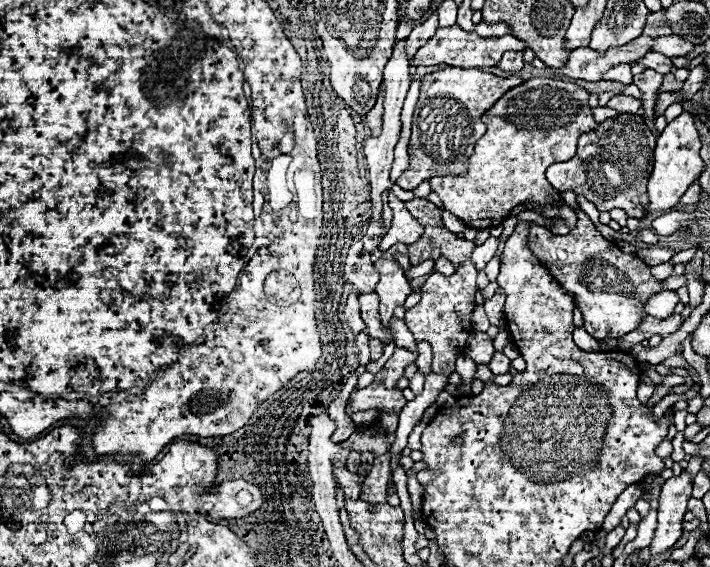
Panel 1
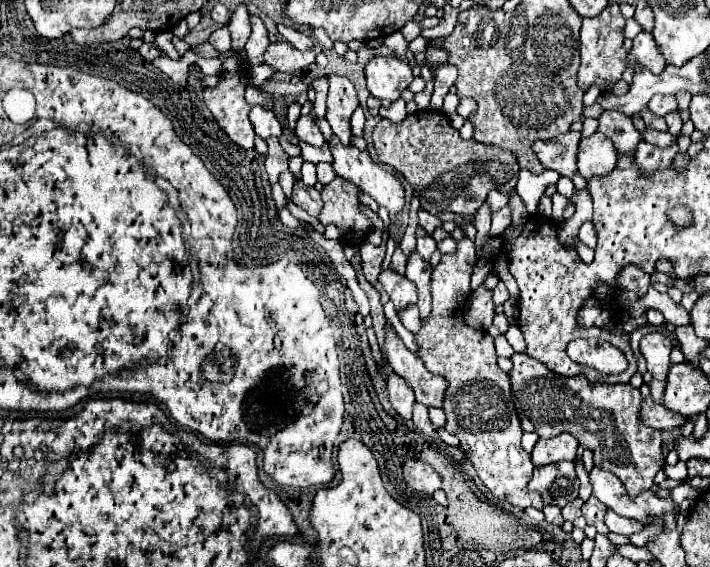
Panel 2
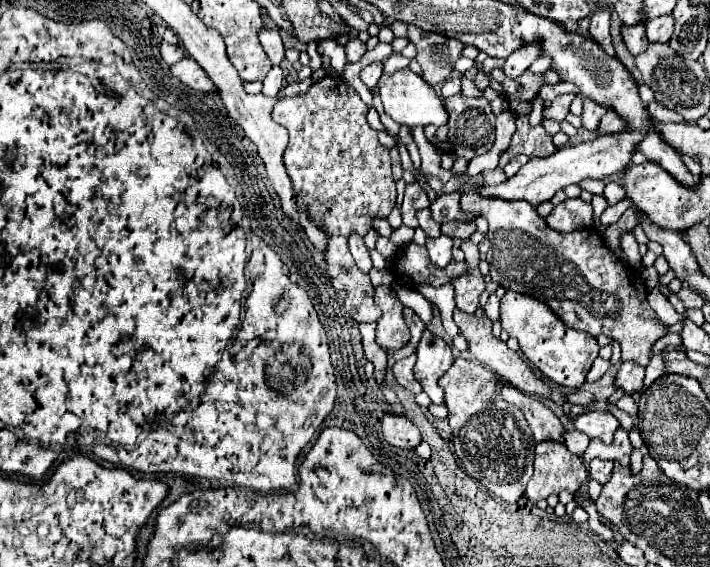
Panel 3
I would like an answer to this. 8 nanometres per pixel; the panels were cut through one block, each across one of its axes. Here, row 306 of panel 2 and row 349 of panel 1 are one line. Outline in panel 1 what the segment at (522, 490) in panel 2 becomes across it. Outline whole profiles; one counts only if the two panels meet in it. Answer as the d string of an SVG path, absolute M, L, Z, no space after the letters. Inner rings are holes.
M466 260L456 274L444 276L438 272L432 272L422 286L422 298L416 306L406 310L406 326L414 334L416 342L428 342L432 346L432 374L452 374L454 362L458 356L464 354L466 340L472 332L470 326L470 314L474 310L474 292L476 292L476 274L478 270L470 260ZM456 324L462 324L464 328L452 328Z

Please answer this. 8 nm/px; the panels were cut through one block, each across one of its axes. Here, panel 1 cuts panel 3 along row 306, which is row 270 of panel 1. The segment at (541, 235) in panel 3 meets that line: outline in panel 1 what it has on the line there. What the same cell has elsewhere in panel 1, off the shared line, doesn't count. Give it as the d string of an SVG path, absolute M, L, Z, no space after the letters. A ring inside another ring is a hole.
M578 206L575 209L578 220L570 234L558 236L538 224L532 224L528 246L560 282L560 286L574 294L576 308L580 308L584 314L584 328L588 334L600 340L620 338L632 332L648 316L644 312L644 304L650 296L662 290L662 284L652 276L648 264L644 264L638 256L624 254L620 248L608 242L596 230L590 218Z

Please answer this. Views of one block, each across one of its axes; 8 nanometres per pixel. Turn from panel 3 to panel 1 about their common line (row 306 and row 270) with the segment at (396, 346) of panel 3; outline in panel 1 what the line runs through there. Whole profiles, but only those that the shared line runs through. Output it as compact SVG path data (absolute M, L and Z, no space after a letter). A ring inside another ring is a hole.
M380 258L376 260L376 268L380 272L380 282L376 284L376 294L380 296L380 318L388 326L394 308L404 304L412 288L396 260Z

